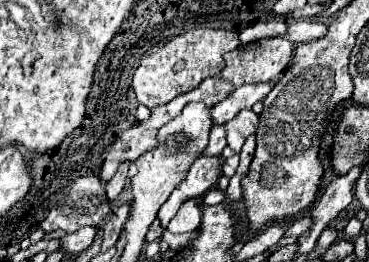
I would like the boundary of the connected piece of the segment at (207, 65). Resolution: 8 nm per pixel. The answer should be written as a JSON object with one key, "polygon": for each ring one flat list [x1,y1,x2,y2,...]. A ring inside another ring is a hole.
{"polygon":[[195,29,185,35,175,37,163,45,157,53,145,57,133,75,133,91,137,101,153,109,169,103,181,93,195,89,205,77,215,75,223,69,223,53,239,47,239,37,235,31,215,31,215,29]]}

